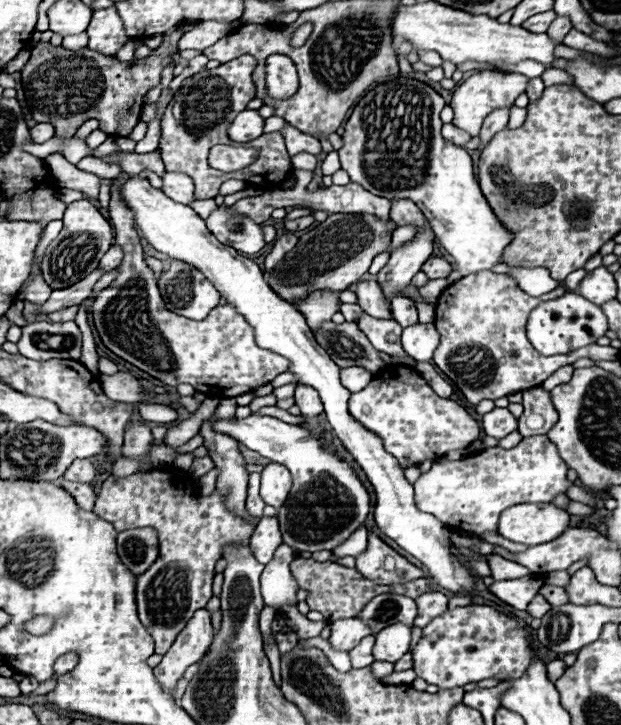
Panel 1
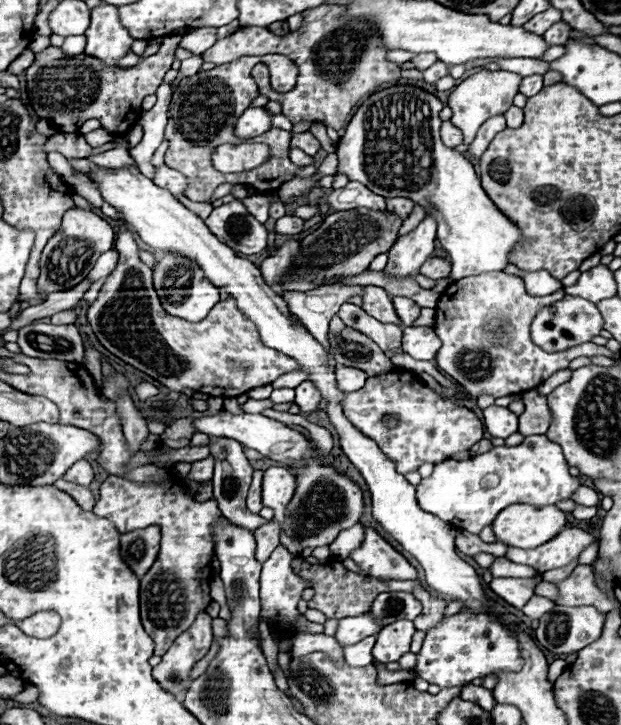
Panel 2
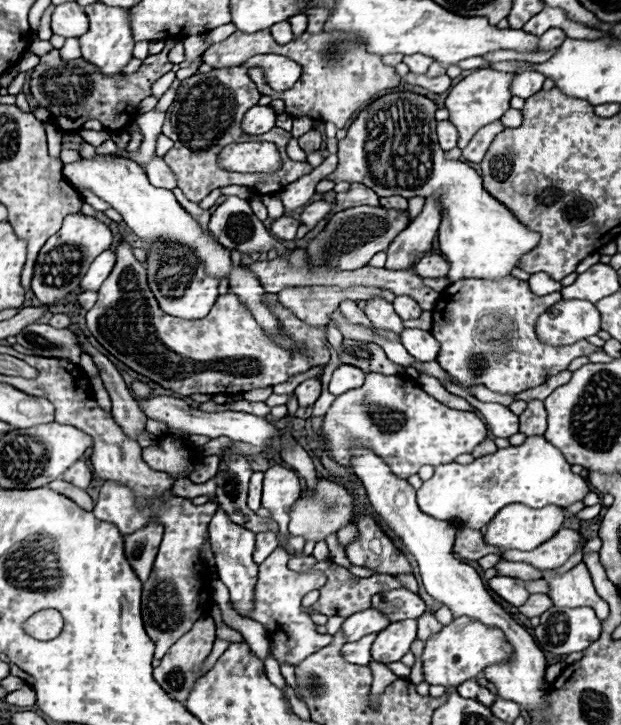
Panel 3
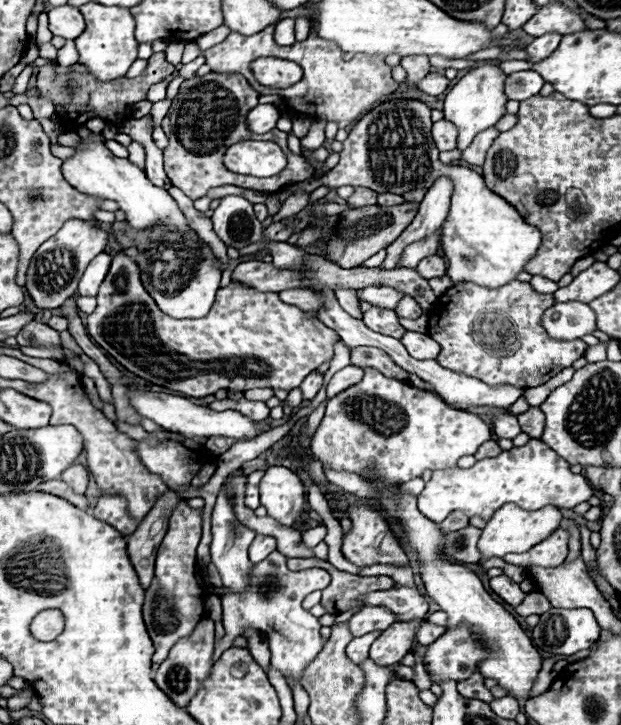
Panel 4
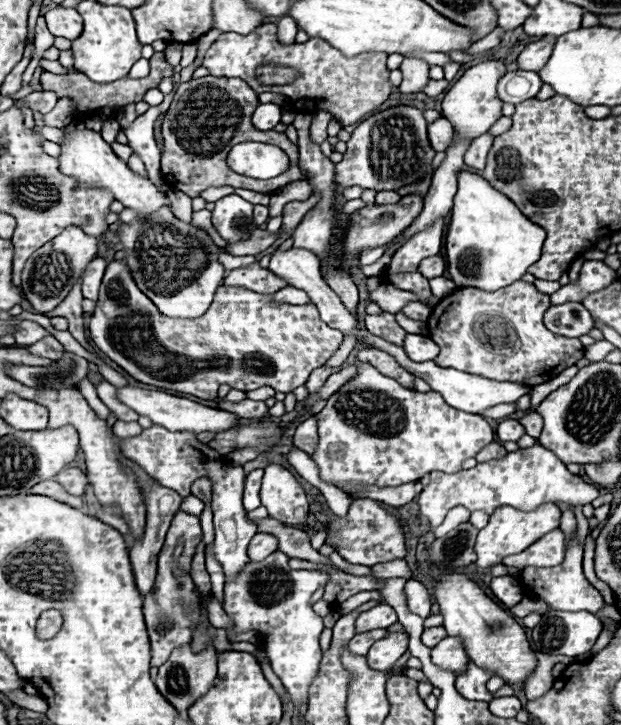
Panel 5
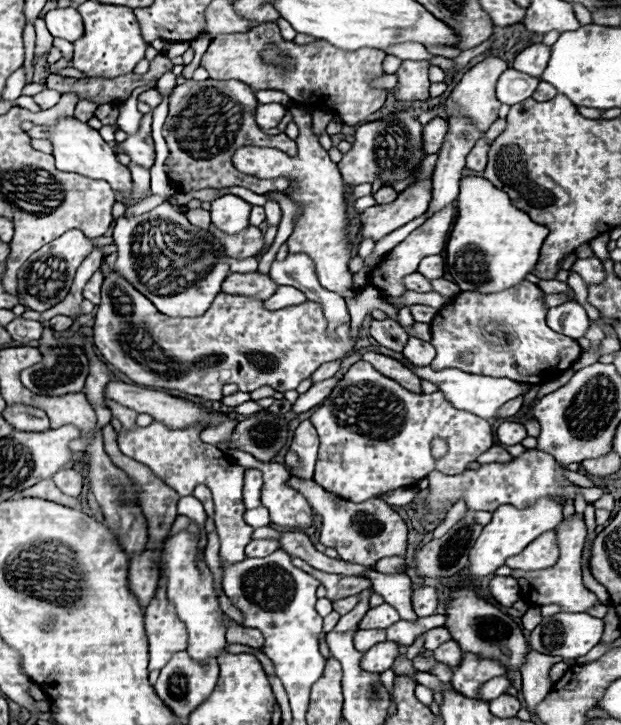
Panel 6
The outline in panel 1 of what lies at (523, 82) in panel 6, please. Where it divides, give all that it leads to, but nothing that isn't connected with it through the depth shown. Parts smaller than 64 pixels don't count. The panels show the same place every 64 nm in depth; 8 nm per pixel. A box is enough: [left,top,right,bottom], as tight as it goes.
[526,78,544,100]

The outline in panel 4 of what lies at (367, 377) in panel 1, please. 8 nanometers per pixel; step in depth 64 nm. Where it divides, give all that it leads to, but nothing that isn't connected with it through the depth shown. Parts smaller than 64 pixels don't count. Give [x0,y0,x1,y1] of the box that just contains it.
[326,364,362,398]

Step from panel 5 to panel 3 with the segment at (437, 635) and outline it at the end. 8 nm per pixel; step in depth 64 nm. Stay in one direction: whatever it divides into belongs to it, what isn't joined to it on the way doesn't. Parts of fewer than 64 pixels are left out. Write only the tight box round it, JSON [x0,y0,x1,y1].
[418,610,442,642]

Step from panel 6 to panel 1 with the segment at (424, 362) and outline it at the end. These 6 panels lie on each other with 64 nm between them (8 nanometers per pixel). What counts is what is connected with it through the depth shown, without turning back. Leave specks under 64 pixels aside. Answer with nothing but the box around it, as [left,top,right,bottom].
[402,324,440,362]

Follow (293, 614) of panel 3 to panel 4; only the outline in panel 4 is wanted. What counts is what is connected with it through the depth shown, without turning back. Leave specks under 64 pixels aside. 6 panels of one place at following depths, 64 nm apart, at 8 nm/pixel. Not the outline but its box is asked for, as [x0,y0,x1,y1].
[214,550,330,684]

